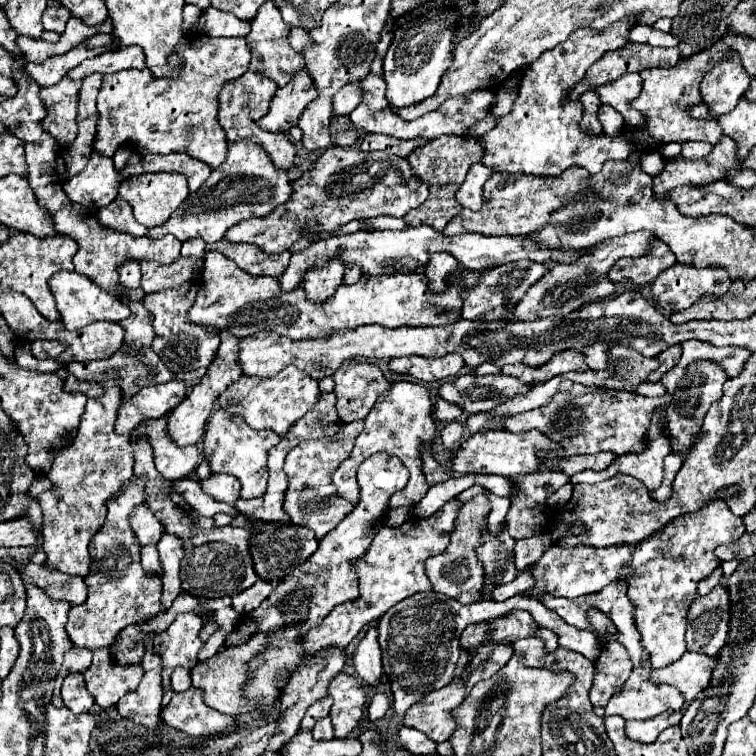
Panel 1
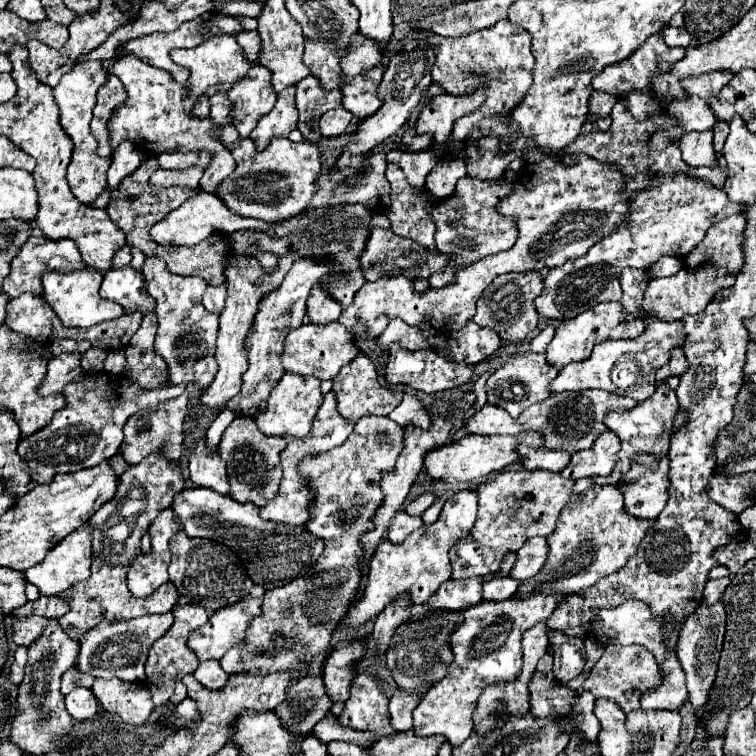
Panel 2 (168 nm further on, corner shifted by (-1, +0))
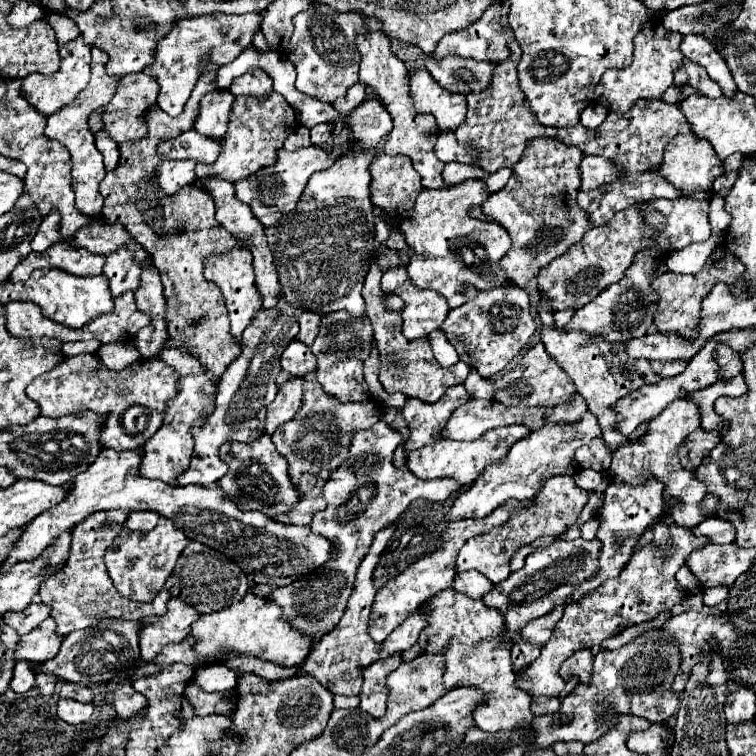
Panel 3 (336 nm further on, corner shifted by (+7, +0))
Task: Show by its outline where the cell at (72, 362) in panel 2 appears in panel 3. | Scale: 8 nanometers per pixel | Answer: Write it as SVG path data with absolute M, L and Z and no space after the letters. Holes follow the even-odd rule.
M92 353L92 355L76 355L76 357L64 359L58 367L54 367L46 375L40 375L38 379L34 379L26 387L26 395L38 403L40 415L44 415L44 417L62 417L62 415L74 415L80 411L104 413L106 419L100 429L100 447L116 449L116 451L124 451L124 449L132 451L132 449L140 449L160 429L162 417L164 417L164 407L178 393L178 387L176 387L178 379L180 379L180 375L158 357L140 359L128 367L124 367L122 371L110 371L100 361L100 357Z

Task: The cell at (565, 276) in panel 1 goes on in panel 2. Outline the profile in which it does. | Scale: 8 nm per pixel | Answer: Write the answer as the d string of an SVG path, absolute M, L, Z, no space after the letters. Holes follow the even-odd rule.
M688 173L654 175L648 189L642 189L630 203L630 223L614 235L598 241L584 257L570 259L548 271L542 295L534 299L534 309L546 319L566 321L602 301L620 301L622 293L614 287L624 267L648 269L662 255L682 257L698 245L706 231L730 213L742 213L742 203L732 203L724 189Z

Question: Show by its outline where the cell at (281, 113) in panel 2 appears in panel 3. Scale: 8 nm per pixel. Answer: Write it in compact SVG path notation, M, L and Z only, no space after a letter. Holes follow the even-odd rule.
M270 91L268 99L264 101L258 101L250 95L236 97L230 113L230 125L228 125L230 133L226 133L226 139L222 141L222 151L214 163L198 165L196 179L204 181L208 177L218 177L218 179L236 183L240 179L246 179L248 175L254 175L262 167L274 165L276 151L282 149L286 137L296 131L296 125L298 121L296 121L294 109L276 91Z

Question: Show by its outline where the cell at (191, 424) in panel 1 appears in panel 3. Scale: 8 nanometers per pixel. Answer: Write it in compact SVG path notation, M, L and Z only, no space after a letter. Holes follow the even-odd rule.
M234 247L220 255L208 255L204 261L204 277L220 287L224 295L224 303L230 317L230 333L240 337L242 331L250 325L254 315L262 309L262 297L254 287L254 269L252 269L252 253L246 247Z

